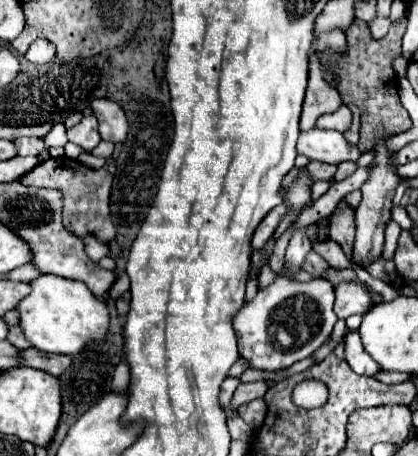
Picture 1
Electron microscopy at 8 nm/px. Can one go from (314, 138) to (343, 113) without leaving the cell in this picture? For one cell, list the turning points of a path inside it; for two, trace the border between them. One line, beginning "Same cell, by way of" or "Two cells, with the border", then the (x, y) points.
Two cells, with the border (316, 126), (319, 129), (335, 130), (339, 133), (344, 134)

